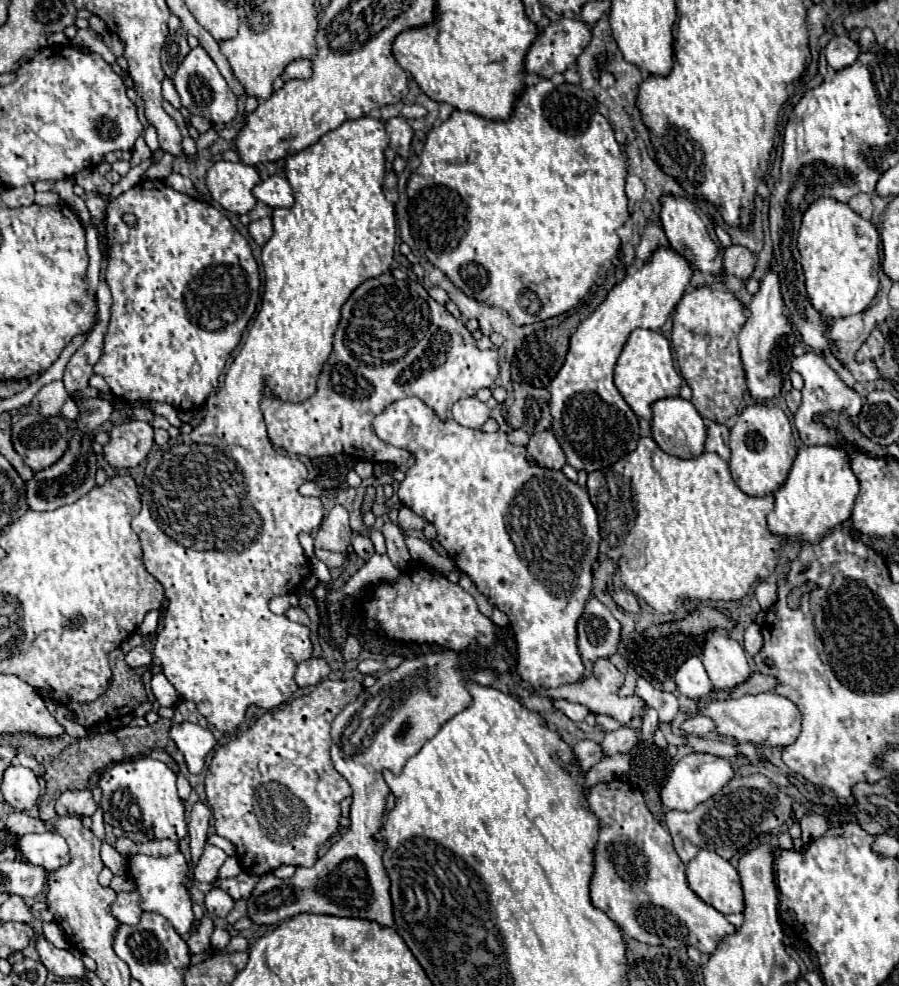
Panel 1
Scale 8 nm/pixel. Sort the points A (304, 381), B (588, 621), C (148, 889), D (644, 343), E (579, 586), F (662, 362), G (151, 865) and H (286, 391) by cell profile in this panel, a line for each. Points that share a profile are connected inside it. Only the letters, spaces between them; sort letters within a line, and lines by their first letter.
A H
B
C G
D F
E

